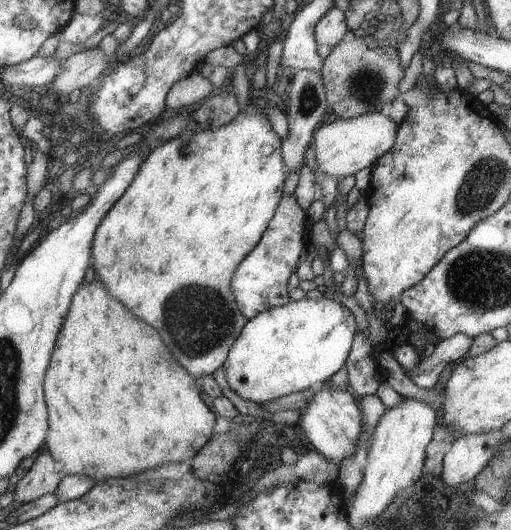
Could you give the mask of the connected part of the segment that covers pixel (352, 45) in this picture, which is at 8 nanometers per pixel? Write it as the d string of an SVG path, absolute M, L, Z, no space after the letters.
M349 36L332 48L324 60L321 72L331 110L342 119L359 117L372 111L386 111L392 100L400 98L397 93L398 84L404 76L404 68L401 64L401 52L396 47L372 48L361 36Z

